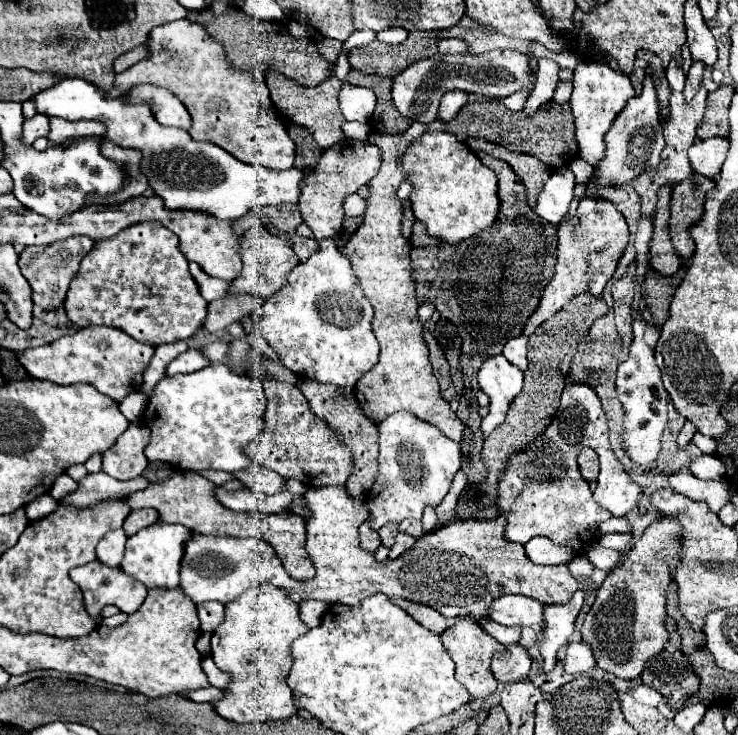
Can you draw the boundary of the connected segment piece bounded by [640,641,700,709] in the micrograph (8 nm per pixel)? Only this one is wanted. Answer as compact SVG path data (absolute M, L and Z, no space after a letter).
M670 641L660 655L646 663L640 679L644 685L662 693L672 709L680 709L684 705L682 701L692 697L700 687L690 661L680 651L680 647L674 647Z

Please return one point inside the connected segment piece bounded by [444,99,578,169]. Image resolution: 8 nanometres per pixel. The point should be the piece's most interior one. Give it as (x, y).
(549, 136)

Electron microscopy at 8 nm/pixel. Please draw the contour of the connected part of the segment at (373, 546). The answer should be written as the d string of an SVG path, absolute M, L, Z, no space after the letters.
M370 519L360 525L360 531L358 531L358 533L360 533L360 547L362 547L364 551L374 553L374 551L380 547L380 537L378 537L376 531L372 531Z

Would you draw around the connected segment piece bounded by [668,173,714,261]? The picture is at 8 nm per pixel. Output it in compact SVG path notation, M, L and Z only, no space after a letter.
M692 173L684 183L678 183L672 189L670 199L670 239L676 249L676 253L682 257L682 261L690 261L694 253L694 241L688 233L688 227L698 221L704 213L704 197L706 191L714 187L712 179L704 179L698 173Z

